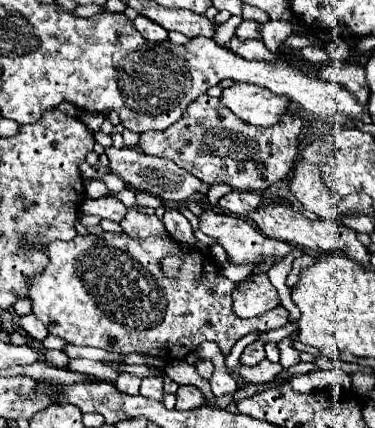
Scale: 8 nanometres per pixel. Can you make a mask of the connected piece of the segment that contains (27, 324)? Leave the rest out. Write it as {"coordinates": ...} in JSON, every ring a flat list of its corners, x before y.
{"coordinates":[[33,314,21,318,21,328,23,328,31,338,35,338,35,340,39,340,39,342,43,342,43,340,49,336,47,328,43,328,43,324,41,324]]}

